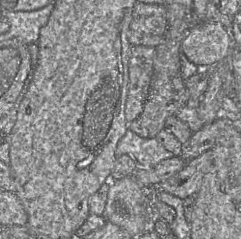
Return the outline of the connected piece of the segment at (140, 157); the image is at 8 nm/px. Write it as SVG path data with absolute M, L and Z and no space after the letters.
M128 128L115 150L116 158L124 154L132 156L137 165L144 169L151 169L162 160L174 156L156 138L142 138Z

